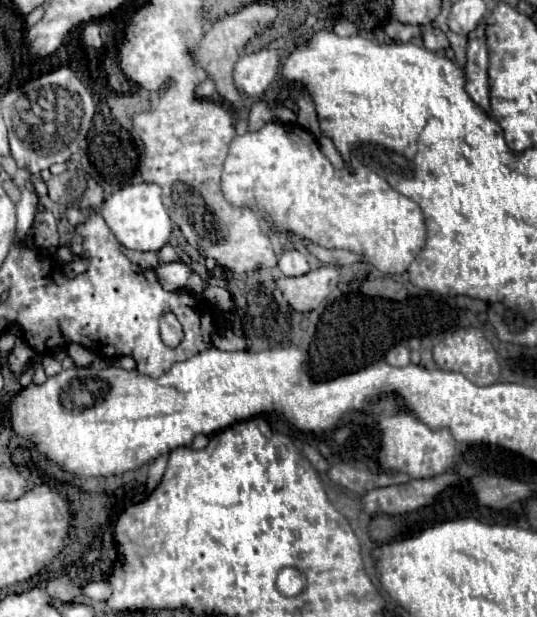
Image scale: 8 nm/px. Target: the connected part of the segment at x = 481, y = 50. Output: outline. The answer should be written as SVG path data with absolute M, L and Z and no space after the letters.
M483 38L467 42L467 62L465 62L465 90L471 100L489 114L489 84L487 84L487 46Z

